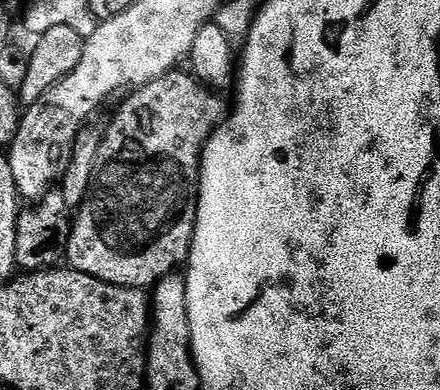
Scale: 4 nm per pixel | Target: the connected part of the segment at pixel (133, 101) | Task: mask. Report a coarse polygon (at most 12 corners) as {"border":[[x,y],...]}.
{"border":[[174,68],[104,127],[68,269],[145,290],[189,260],[227,117]]}

